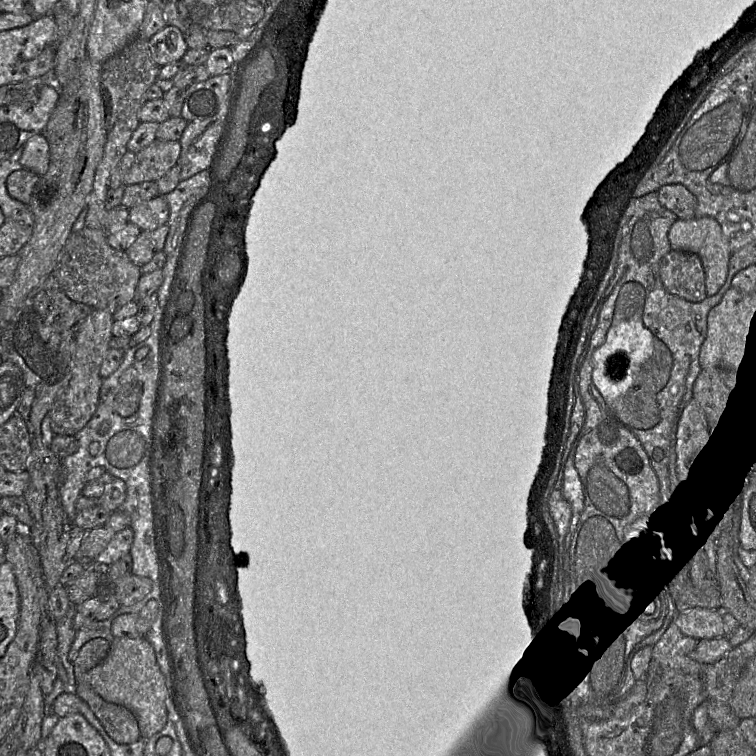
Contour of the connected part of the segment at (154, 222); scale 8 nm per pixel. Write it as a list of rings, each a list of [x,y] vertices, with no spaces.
[[[157,195],[129,208],[129,222],[138,226],[141,231],[155,230],[167,224],[170,210],[164,196]]]

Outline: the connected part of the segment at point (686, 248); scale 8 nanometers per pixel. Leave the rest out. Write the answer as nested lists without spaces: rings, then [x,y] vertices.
[[[711,217],[677,220],[671,227],[669,241],[672,250],[693,253],[699,256],[705,270],[706,292],[708,296],[718,293],[726,282],[729,270],[729,260],[732,251],[720,224]]]

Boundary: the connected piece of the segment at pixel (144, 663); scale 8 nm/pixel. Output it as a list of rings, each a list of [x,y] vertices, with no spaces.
[[[114,638],[106,659],[87,673],[87,683],[106,702],[123,706],[134,714],[141,739],[147,740],[165,727],[166,681],[154,649],[145,638]]]

